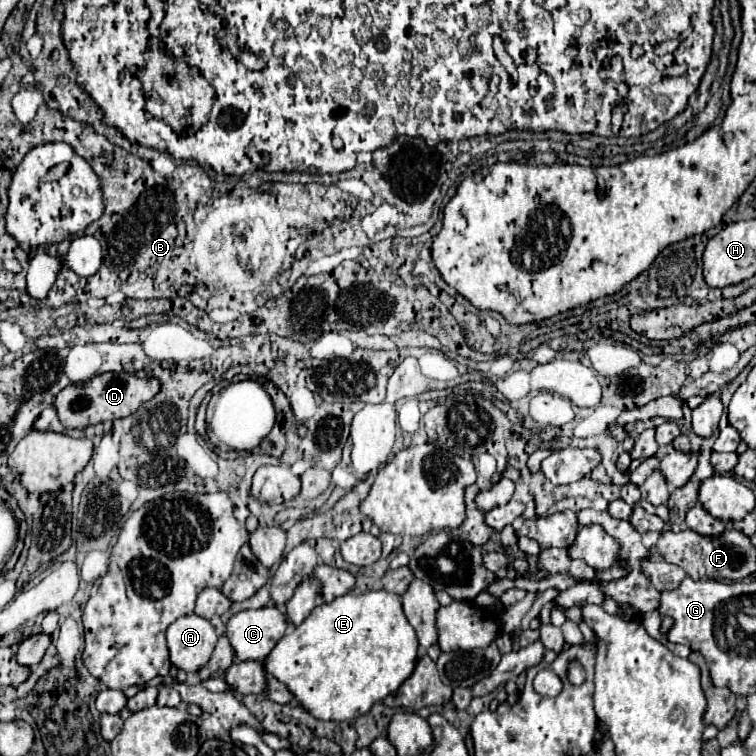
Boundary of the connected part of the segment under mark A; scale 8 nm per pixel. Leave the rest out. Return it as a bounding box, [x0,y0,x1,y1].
[167,615,217,673]

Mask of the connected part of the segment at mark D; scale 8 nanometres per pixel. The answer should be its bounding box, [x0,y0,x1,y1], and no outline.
[55,373,159,429]

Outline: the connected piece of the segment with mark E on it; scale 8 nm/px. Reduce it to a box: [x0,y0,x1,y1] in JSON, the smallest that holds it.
[263,589,419,723]

